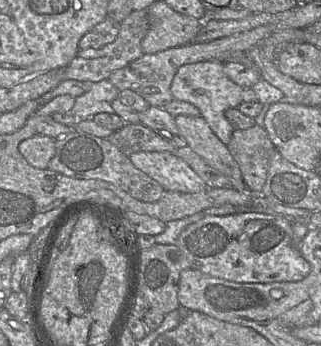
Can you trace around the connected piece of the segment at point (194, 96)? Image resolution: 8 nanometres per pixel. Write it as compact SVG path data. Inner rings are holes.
M203 61L183 65L177 70L170 91L174 99L194 105L213 133L222 143L228 145L234 128L225 117L225 112L227 109L237 108L242 103L243 88L225 75L223 67L224 63L219 61Z

